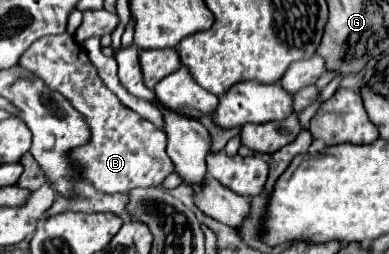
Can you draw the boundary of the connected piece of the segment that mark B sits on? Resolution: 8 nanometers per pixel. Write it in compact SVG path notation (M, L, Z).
M65 32L41 37L26 50L18 63L42 77L50 89L62 93L84 115L92 129L92 137L88 145L72 151L72 157L80 165L84 179L98 191L128 193L138 187L158 187L164 177L174 171L174 163L166 155L166 133L120 103L120 99L102 83L96 67L73 35Z

